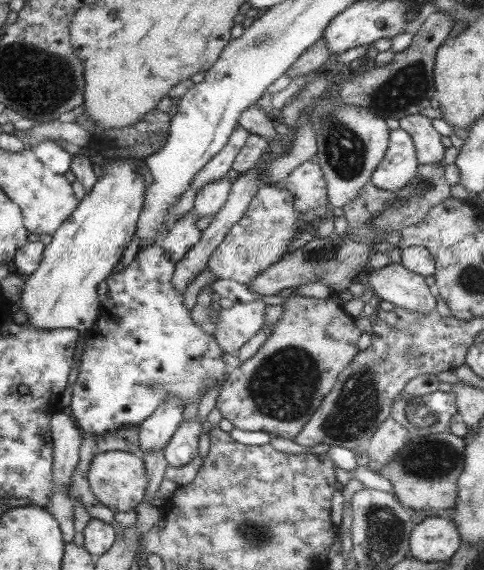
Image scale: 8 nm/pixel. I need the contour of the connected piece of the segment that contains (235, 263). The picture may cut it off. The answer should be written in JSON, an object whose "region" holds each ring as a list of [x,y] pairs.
{"region":[[[263,184],[259,193],[252,198],[251,206],[239,222],[231,228],[213,252],[207,269],[220,278],[230,278],[240,284],[249,284],[259,274],[264,274],[272,265],[281,262],[288,253],[288,247],[302,229],[297,229],[296,220],[301,214],[294,208],[295,199],[288,190]]]}

